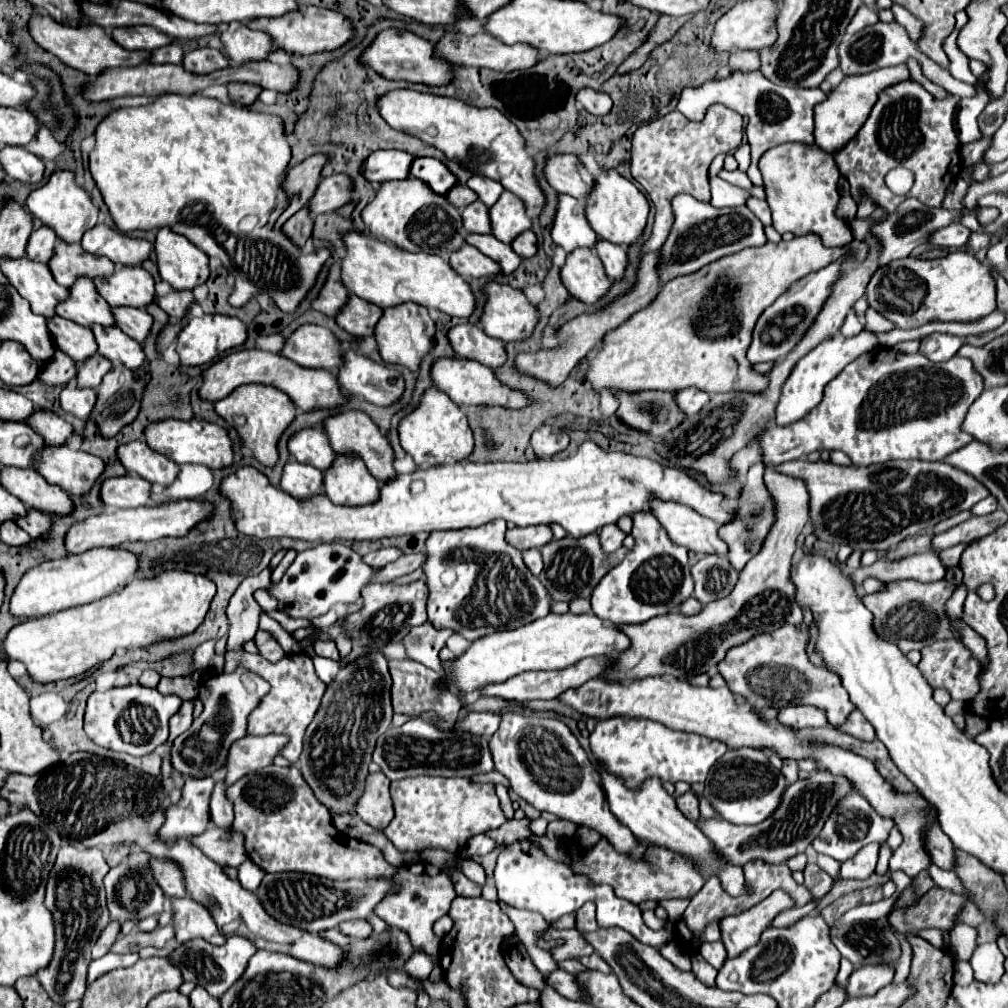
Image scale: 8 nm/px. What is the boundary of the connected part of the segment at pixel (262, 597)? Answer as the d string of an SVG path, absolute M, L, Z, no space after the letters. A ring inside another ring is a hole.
M257 590L255 592L255 600L259 602L259 606L265 610L265 612L271 612L271 610L277 610L277 600L265 590Z

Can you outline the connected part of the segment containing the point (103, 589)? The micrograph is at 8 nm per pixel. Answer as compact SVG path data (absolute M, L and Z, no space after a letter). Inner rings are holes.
M93 548L77 556L67 556L59 560L43 562L31 568L15 588L11 596L11 614L37 618L45 614L55 614L73 606L89 604L105 598L125 586L139 566L139 558L127 550L119 548Z

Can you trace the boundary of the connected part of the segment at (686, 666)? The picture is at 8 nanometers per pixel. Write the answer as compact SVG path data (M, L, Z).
M773 466L765 468L765 486L775 502L775 522L759 554L743 568L735 590L727 598L707 604L697 616L665 614L643 622L643 626L621 626L621 630L631 638L631 648L617 658L615 670L605 674L609 680L621 682L623 678L627 684L647 676L689 680L697 674L717 668L717 664L733 646L739 646L753 636L771 632L779 626L799 626L803 622L801 610L793 598L789 570L797 536L809 522L809 490L801 478L781 474Z

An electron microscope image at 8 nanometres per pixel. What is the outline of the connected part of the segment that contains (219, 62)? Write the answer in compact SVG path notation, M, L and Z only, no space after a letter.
M199 48L195 52L185 54L185 58L183 58L183 68L197 76L205 76L215 70L223 70L225 66L229 66L227 56L213 48Z

